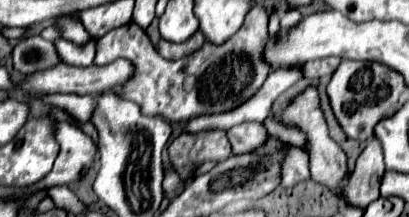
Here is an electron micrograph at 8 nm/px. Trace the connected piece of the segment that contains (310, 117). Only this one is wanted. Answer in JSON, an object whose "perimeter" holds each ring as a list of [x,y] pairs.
{"perimeter":[[[308,88],[304,94],[300,94],[288,108],[286,112],[280,116],[282,122],[286,124],[294,124],[298,126],[300,130],[304,130],[308,134],[308,154],[310,154],[310,172],[312,172],[312,180],[330,188],[330,190],[336,190],[338,198],[342,196],[342,188],[340,188],[340,182],[348,176],[348,166],[346,166],[346,154],[342,152],[342,148],[328,136],[328,128],[326,128],[326,122],[324,122],[324,116],[322,116],[322,110],[318,106],[318,92],[316,88]]]}

